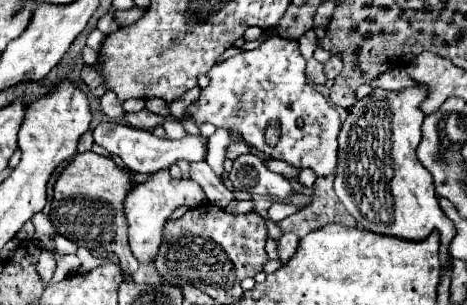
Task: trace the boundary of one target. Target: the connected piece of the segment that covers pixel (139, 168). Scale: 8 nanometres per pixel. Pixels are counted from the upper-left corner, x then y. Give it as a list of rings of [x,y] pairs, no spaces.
[[[117,122],[99,124],[95,128],[95,132],[93,132],[93,138],[95,138],[95,142],[99,146],[109,150],[111,154],[117,154],[123,160],[127,170],[139,172],[139,174],[153,174],[153,172],[157,172],[161,168],[169,168],[179,158],[183,158],[187,162],[203,160],[205,158],[205,150],[207,150],[199,136],[185,136],[185,138],[179,138],[179,140],[163,140],[163,138],[153,136],[147,130],[137,130],[137,128],[131,128],[127,124],[117,124]]]

